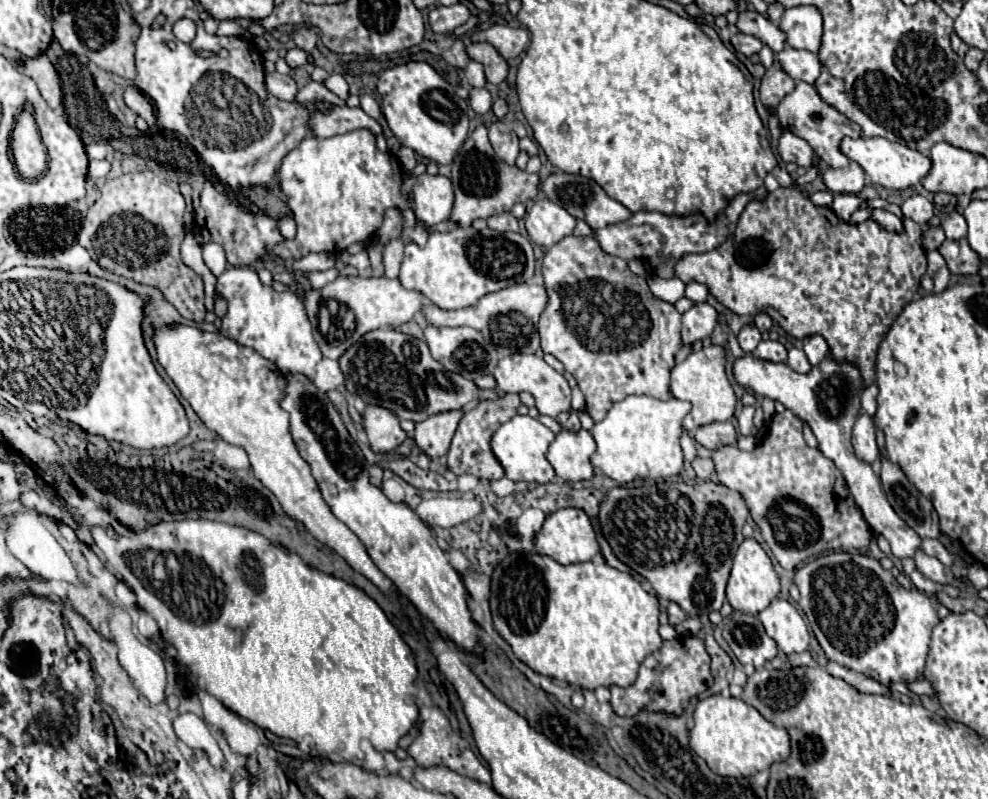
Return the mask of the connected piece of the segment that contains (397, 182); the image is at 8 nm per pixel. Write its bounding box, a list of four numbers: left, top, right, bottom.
[272,128,412,258]

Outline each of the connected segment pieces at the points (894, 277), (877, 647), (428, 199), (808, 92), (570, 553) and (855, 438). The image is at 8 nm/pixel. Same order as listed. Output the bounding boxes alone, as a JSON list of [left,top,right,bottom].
[[676,188,940,388],[794,552,940,684],[412,174,454,226],[776,82,860,168],[536,508,600,564],[852,414,878,464]]

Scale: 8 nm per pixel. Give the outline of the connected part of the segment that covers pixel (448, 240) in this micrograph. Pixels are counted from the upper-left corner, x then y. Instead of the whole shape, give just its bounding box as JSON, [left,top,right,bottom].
[400,226,536,310]

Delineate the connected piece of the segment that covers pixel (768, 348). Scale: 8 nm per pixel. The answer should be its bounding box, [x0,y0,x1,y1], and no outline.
[754,340,788,362]

